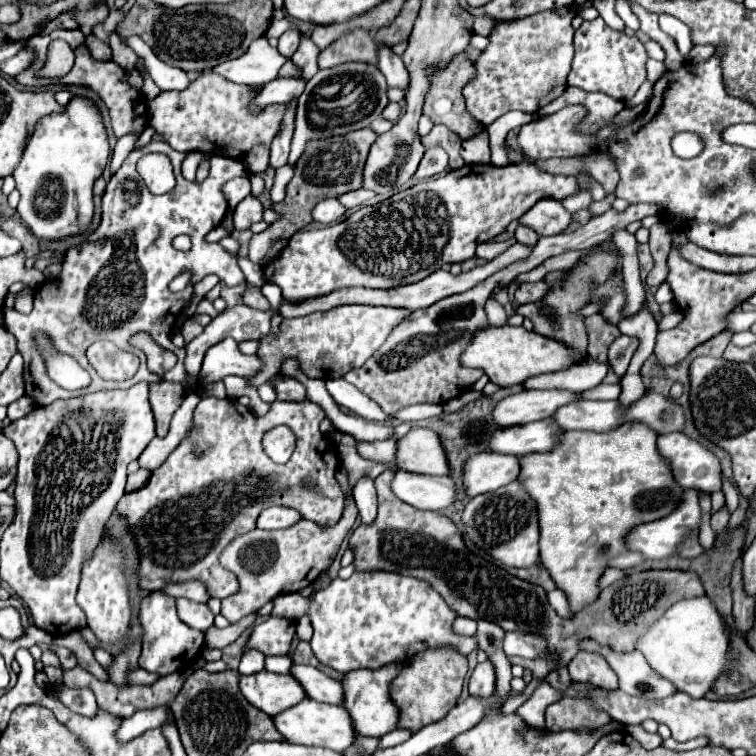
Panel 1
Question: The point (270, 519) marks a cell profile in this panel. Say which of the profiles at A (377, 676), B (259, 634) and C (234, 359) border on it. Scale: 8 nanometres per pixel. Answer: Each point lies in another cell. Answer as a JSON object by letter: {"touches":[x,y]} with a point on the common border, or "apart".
{"A":"apart","B":"apart","C":"apart"}

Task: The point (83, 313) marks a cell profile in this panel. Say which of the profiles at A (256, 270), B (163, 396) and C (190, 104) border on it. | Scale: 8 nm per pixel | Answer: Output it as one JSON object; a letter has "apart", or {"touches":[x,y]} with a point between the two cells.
{"A":{"touches":[239,266]},"B":{"touches":[170,381]},"C":{"touches":[173,148]}}

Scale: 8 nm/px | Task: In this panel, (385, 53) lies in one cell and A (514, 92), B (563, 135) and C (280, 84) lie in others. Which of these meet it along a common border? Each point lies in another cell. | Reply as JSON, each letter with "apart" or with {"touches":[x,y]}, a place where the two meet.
{"A":"apart","B":"apart","C":"apart"}

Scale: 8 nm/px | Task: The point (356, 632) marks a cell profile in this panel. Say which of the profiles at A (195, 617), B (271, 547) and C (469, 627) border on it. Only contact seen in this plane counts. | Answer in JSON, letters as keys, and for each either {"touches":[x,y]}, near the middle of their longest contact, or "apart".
{"A":"apart","B":{"touches":[284,593]},"C":{"touches":[458,633]}}

